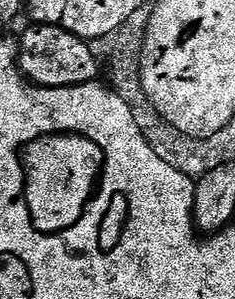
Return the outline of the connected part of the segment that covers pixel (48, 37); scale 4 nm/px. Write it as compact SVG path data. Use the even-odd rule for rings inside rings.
M30 25L17 44L17 64L22 74L36 87L75 87L95 82L100 59L89 42L59 27L52 25Z

